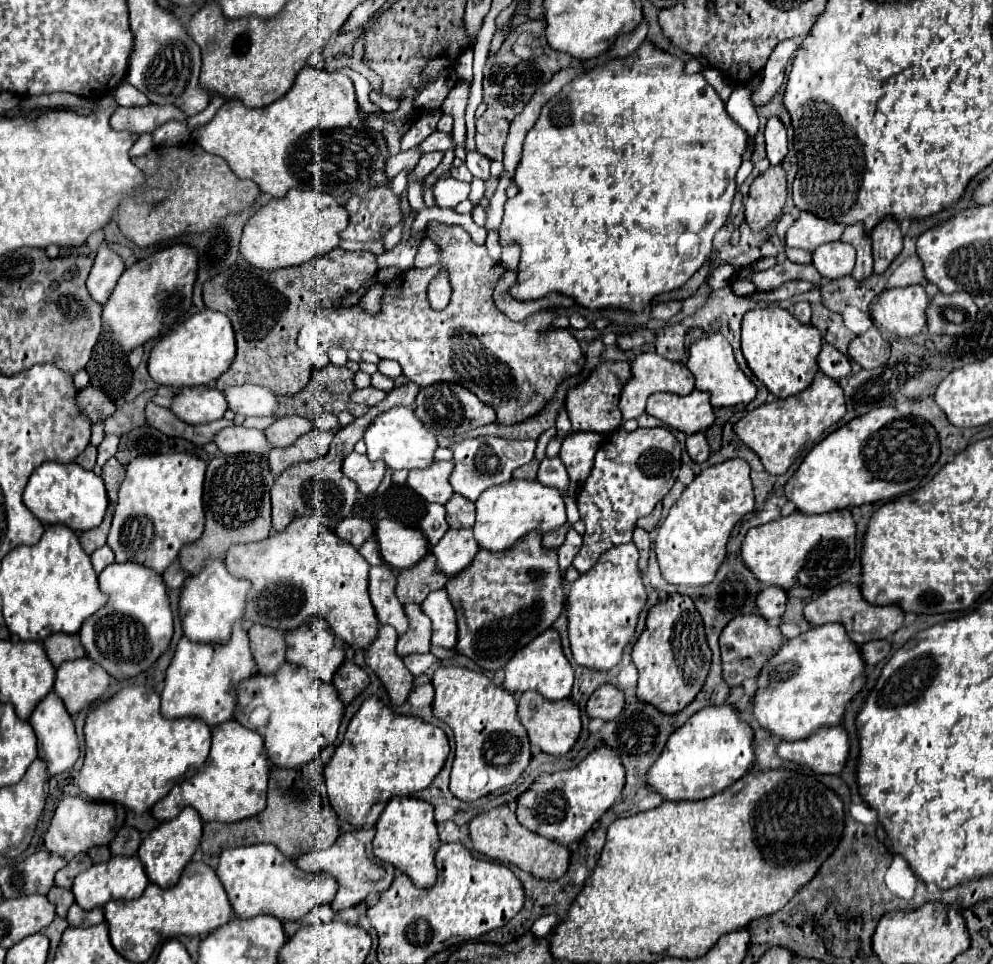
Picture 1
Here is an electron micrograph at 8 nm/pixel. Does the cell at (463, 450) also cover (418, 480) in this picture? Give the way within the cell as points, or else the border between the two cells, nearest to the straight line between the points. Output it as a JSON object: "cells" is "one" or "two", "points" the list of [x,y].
{"cells":"two","points":[[452,460],[454,462],[454,468],[449,480],[450,485],[452,486],[452,489],[454,489],[455,492]]}

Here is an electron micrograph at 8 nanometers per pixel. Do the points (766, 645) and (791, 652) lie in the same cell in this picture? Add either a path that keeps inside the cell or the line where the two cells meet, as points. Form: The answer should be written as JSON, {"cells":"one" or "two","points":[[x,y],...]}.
{"cells":"two","points":[[757,678],[762,667],[765,667],[766,661],[775,652],[778,652],[778,649],[783,647],[786,640]]}

